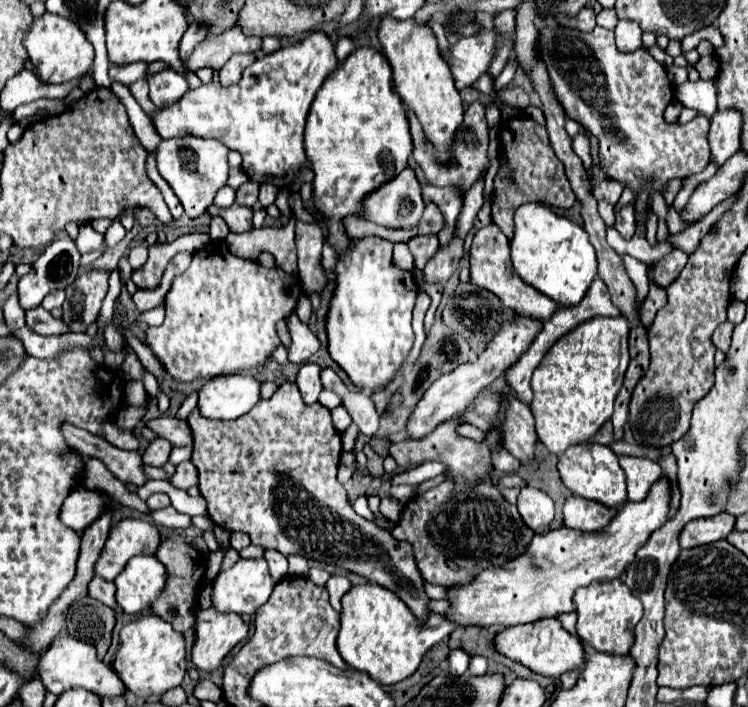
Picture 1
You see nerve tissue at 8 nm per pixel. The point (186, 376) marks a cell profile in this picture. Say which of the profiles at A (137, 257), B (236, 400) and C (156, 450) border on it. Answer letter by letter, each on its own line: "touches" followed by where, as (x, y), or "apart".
A: apart
B: touches (231, 374)
C: apart

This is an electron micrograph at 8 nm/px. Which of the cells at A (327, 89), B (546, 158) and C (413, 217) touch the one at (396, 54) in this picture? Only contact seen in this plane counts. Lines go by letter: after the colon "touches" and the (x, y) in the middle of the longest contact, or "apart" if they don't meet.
A: touches (393, 80)
B: apart
C: apart

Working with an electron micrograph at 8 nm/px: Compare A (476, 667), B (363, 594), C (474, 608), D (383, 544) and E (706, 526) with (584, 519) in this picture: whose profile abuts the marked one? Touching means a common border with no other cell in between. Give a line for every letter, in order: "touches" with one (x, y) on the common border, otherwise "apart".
A: apart
B: apart
C: touches (593, 531)
D: apart
E: apart

